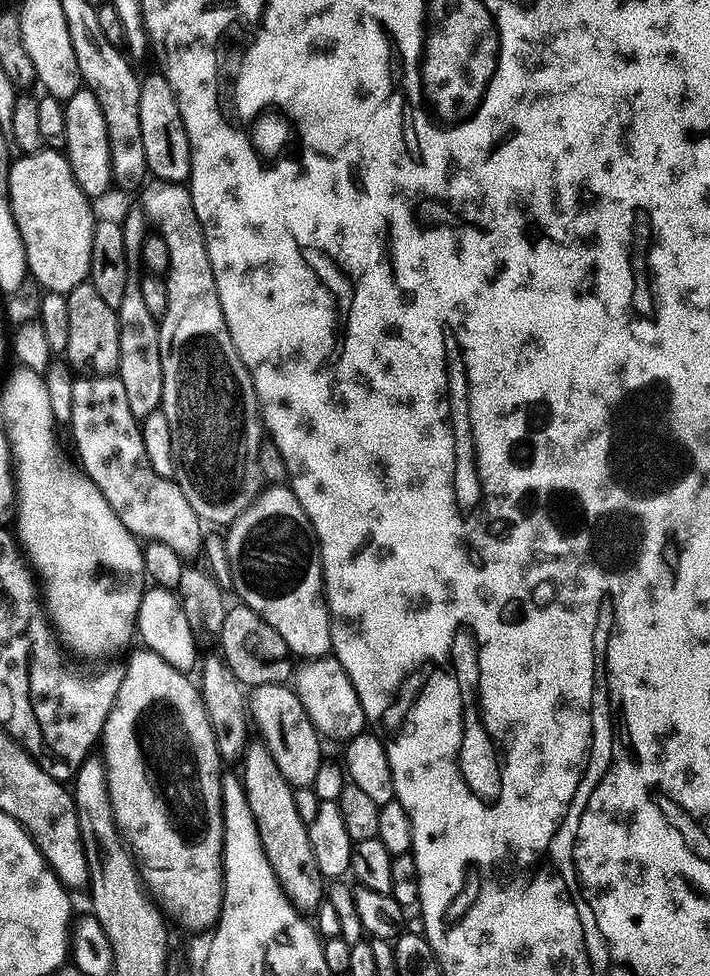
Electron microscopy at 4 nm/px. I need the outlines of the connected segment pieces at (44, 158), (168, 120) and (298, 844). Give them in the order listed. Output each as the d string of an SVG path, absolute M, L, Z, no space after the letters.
M41 150L38 152L29 152L19 157L21 160L13 159L10 167L7 169L8 185L10 186L10 206L12 207L12 217L18 221L18 234L20 240L26 242L26 262L31 279L37 280L41 284L41 289L50 292L70 293L77 288L79 284L85 283L89 279L88 271L90 270L90 250L94 242L94 226L96 225L97 213L92 213L93 201L78 186L78 182L74 182L74 174L70 170L70 162L63 151L60 150Z
M153 70L148 77L140 81L141 94L138 99L138 119L142 126L142 150L146 150L148 170L157 181L168 180L172 184L184 184L189 174L192 173L192 155L190 142L186 134L186 126L182 122L182 114L178 110L178 98L174 98L174 90L163 72Z
M262 742L249 743L244 755L244 792L248 795L248 805L254 814L266 858L286 894L286 898L301 914L312 914L317 911L326 896L326 878L314 862L314 850L310 850L308 826L298 816L294 804L293 785L278 770L274 758Z

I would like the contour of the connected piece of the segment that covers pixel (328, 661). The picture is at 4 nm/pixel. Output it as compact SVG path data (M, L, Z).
M327 654L316 659L305 659L301 664L301 668L299 665L294 672L294 691L321 737L328 739L329 736L332 740L347 742L365 731L362 702L358 702L358 694L336 657Z

